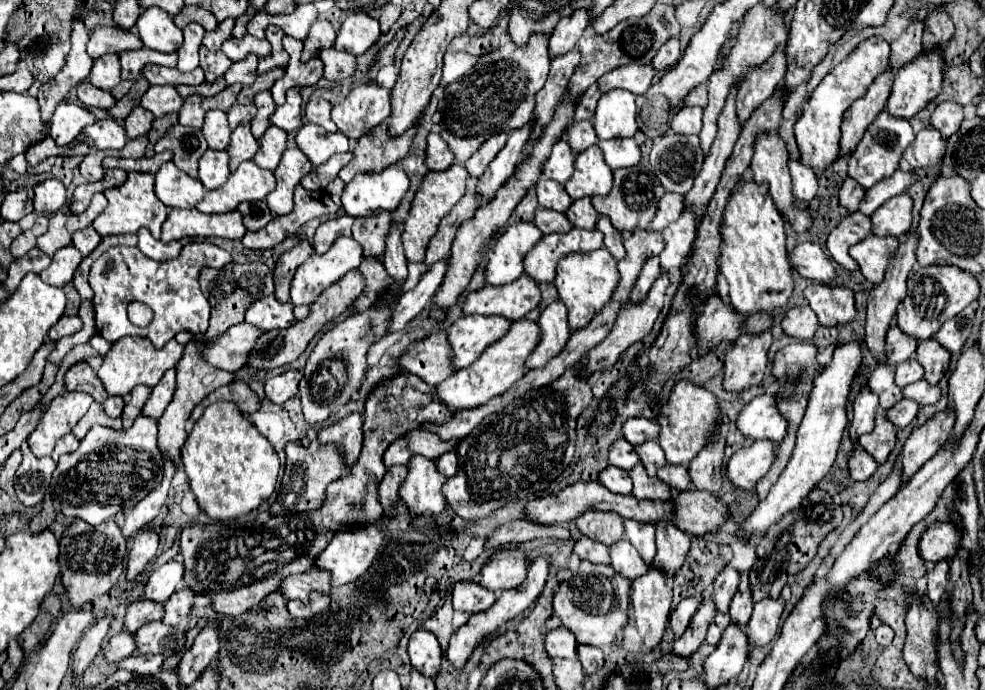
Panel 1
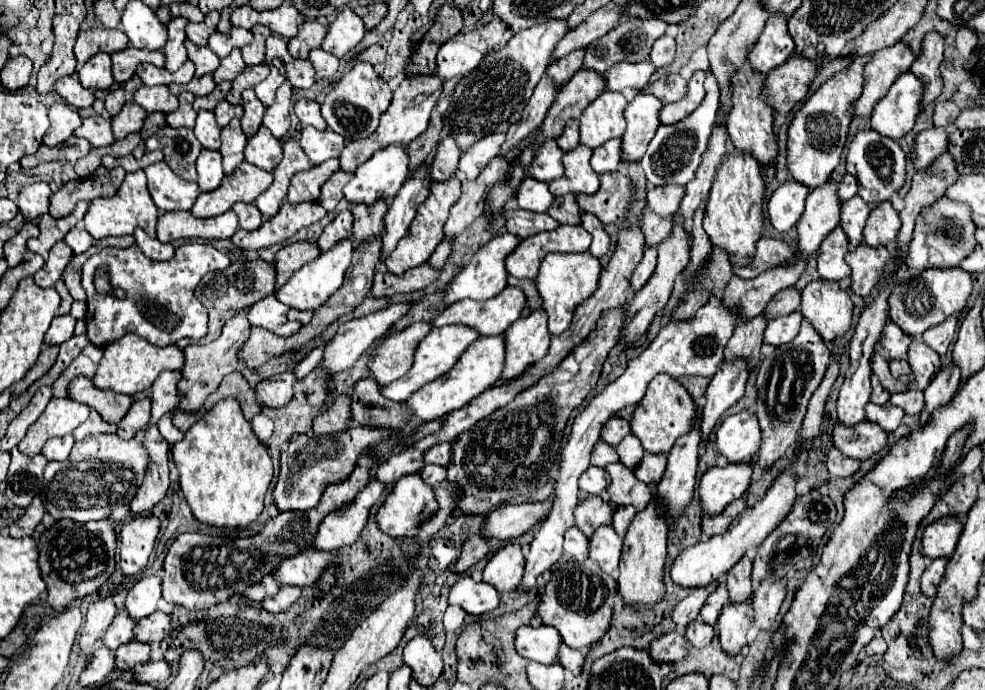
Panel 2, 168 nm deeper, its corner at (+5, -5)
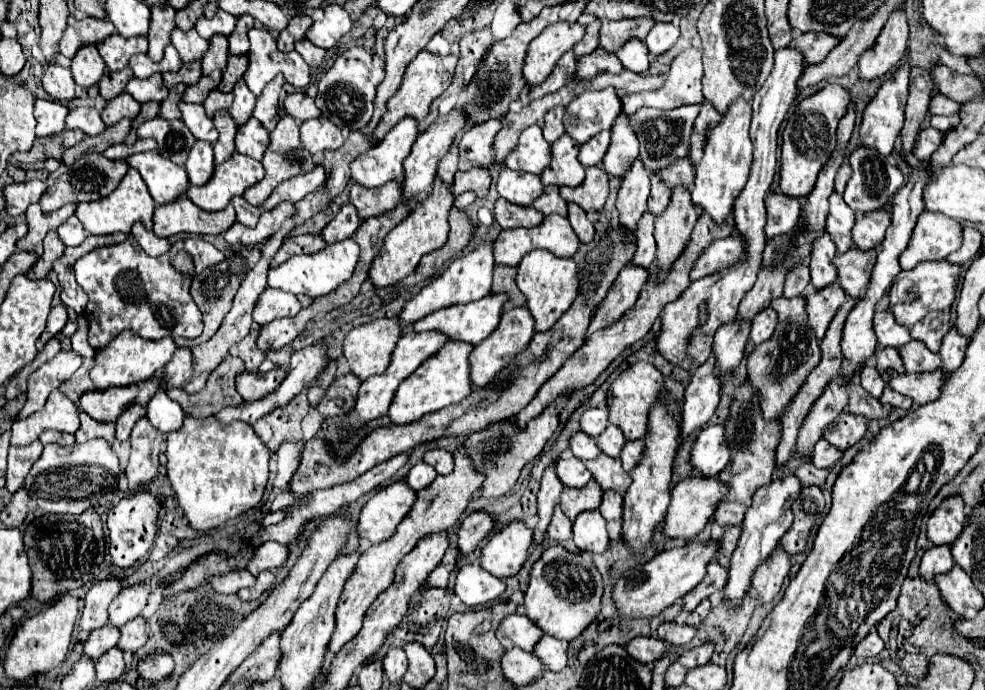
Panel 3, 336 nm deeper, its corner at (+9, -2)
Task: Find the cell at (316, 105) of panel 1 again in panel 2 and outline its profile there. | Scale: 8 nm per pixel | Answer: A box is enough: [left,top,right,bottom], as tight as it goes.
[293,99,325,129]

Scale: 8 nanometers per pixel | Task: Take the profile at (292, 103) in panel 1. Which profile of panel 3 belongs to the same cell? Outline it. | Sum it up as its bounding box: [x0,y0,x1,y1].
[253,76,285,132]

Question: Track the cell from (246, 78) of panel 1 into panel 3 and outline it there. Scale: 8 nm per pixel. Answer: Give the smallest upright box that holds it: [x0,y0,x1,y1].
[201,36,229,76]

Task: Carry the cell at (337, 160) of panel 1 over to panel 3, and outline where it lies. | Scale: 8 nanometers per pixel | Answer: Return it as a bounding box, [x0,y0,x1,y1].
[263,164,325,210]

